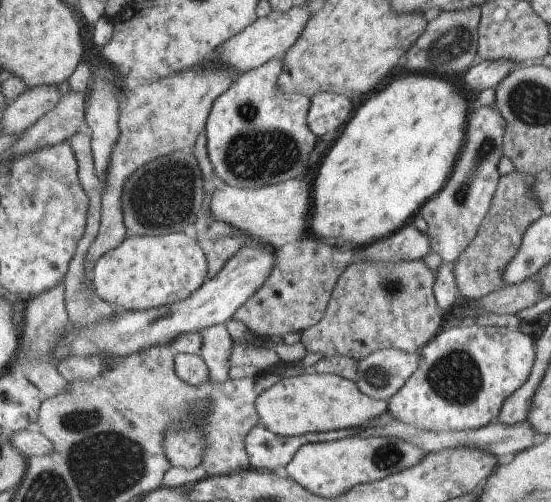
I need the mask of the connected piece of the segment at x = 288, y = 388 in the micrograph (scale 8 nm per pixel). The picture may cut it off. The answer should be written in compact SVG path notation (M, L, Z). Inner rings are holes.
M294 374L278 380L274 386L264 390L256 398L256 412L260 424L266 426L272 434L284 438L296 438L302 434L328 432L336 428L350 428L366 424L372 418L378 418L382 412L390 410L388 400L374 400L358 390L358 386L338 374Z

